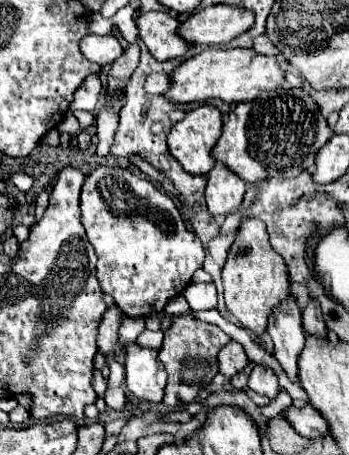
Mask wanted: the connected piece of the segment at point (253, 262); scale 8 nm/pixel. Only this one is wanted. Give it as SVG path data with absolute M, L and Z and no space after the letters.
M258 218L242 220L238 234L230 246L226 264L222 268L222 282L224 282L224 298L230 314L236 316L244 328L248 328L260 338L262 332L266 330L272 308L278 306L282 300L286 300L290 290L286 264L282 256L270 246L266 224L262 220Z

